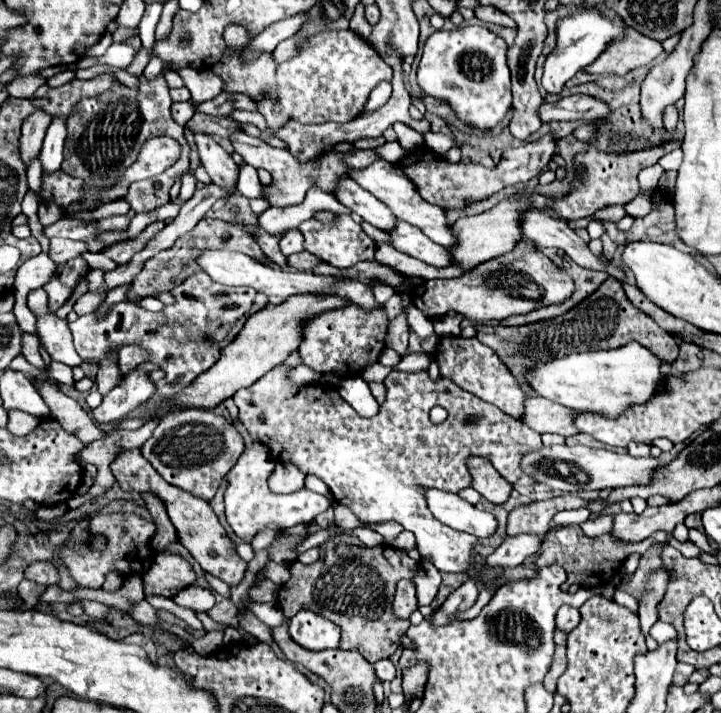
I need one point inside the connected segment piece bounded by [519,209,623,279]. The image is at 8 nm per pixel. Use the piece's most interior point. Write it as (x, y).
(544, 231)

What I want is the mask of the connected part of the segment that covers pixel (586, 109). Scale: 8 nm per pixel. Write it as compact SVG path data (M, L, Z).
M575 93L569 97L561 97L555 103L543 103L539 107L539 117L543 123L549 121L593 121L603 119L611 113L611 107L591 95Z

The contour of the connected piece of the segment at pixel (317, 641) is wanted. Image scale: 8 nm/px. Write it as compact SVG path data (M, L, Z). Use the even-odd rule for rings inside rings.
M303 609L289 621L291 639L309 651L335 649L341 641L341 627L315 611Z

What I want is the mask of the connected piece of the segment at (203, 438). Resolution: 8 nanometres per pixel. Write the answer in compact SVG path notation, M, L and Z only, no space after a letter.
M185 409L165 415L153 435L143 443L141 453L167 483L185 489L203 501L211 501L243 449L243 437L225 417L205 409Z

